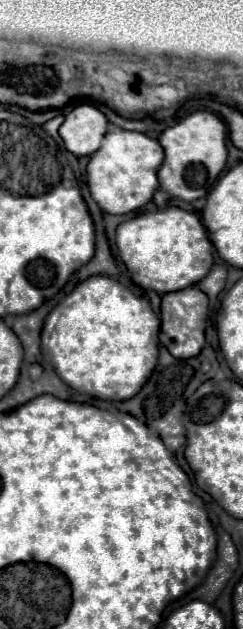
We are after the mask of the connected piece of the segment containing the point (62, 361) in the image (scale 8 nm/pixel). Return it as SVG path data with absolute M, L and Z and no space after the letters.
M94 275L82 281L64 298L64 303L55 307L45 320L41 333L41 353L53 365L60 379L96 399L124 401L132 399L148 381L158 361L160 319L152 311L146 299L138 299L116 279L106 275Z

